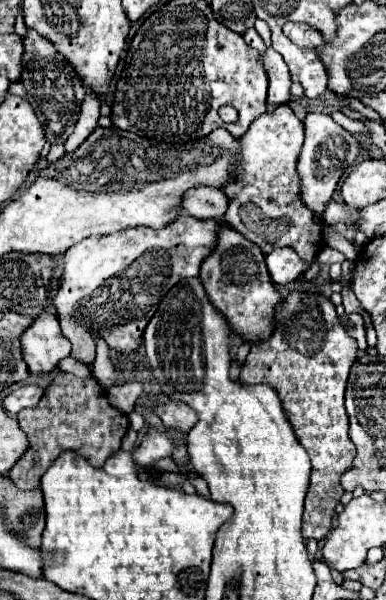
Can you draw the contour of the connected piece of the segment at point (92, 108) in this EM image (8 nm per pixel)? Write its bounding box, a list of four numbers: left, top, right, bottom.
[66,90,100,152]

